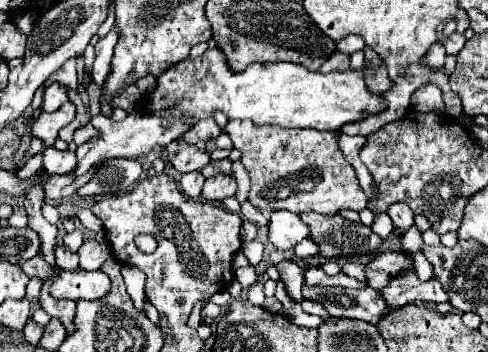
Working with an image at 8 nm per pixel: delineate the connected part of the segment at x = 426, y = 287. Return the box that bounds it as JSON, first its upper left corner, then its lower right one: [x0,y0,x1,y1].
[381,272,449,308]

